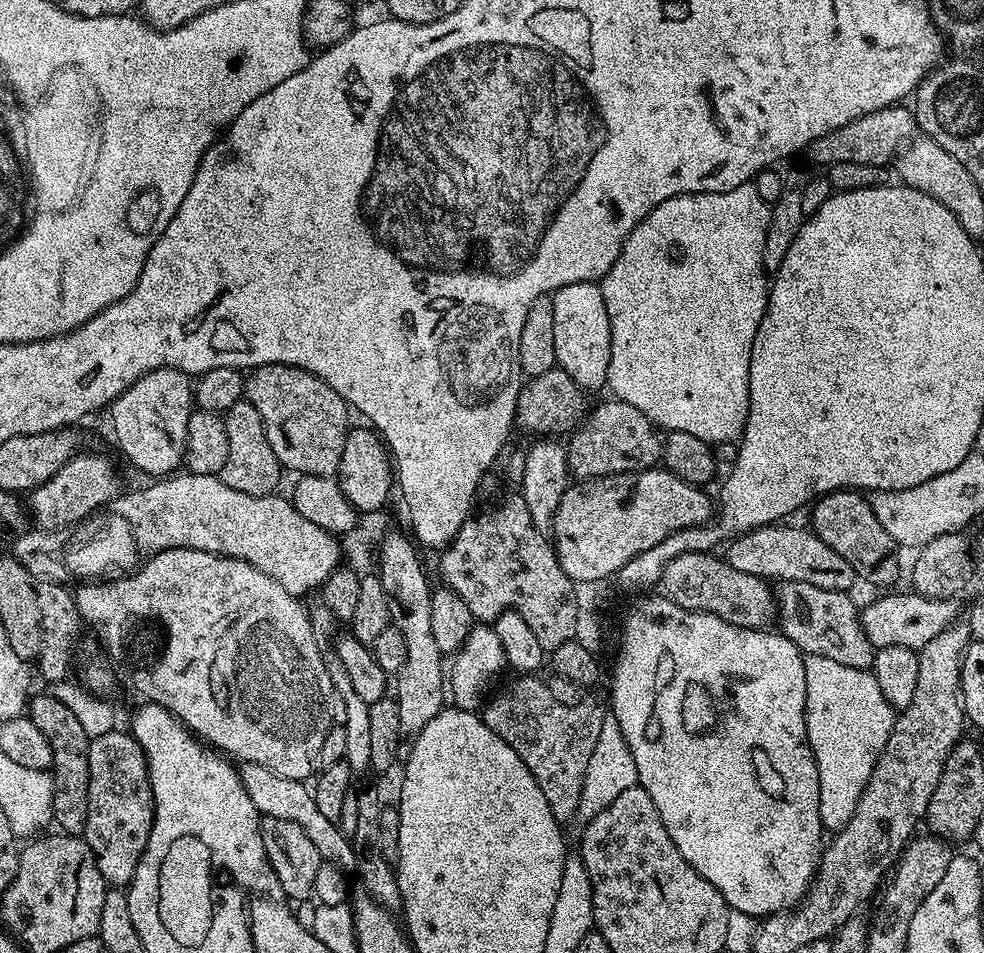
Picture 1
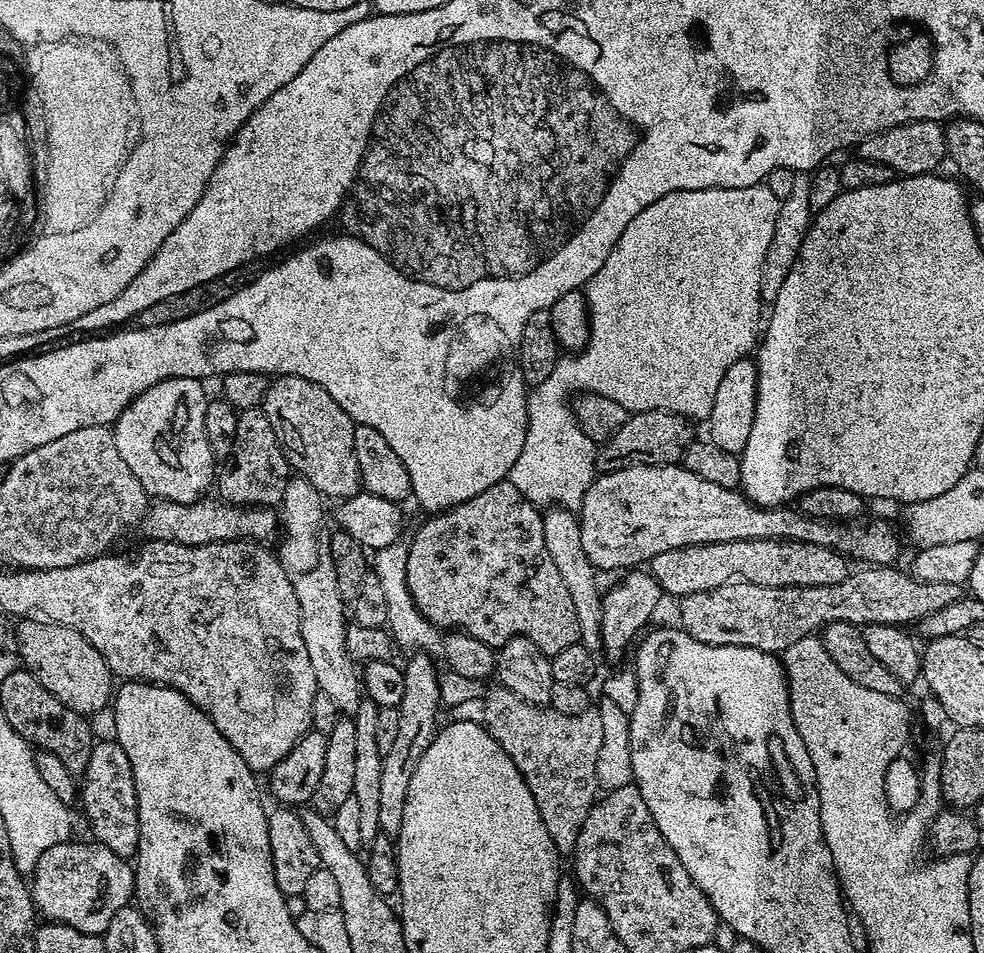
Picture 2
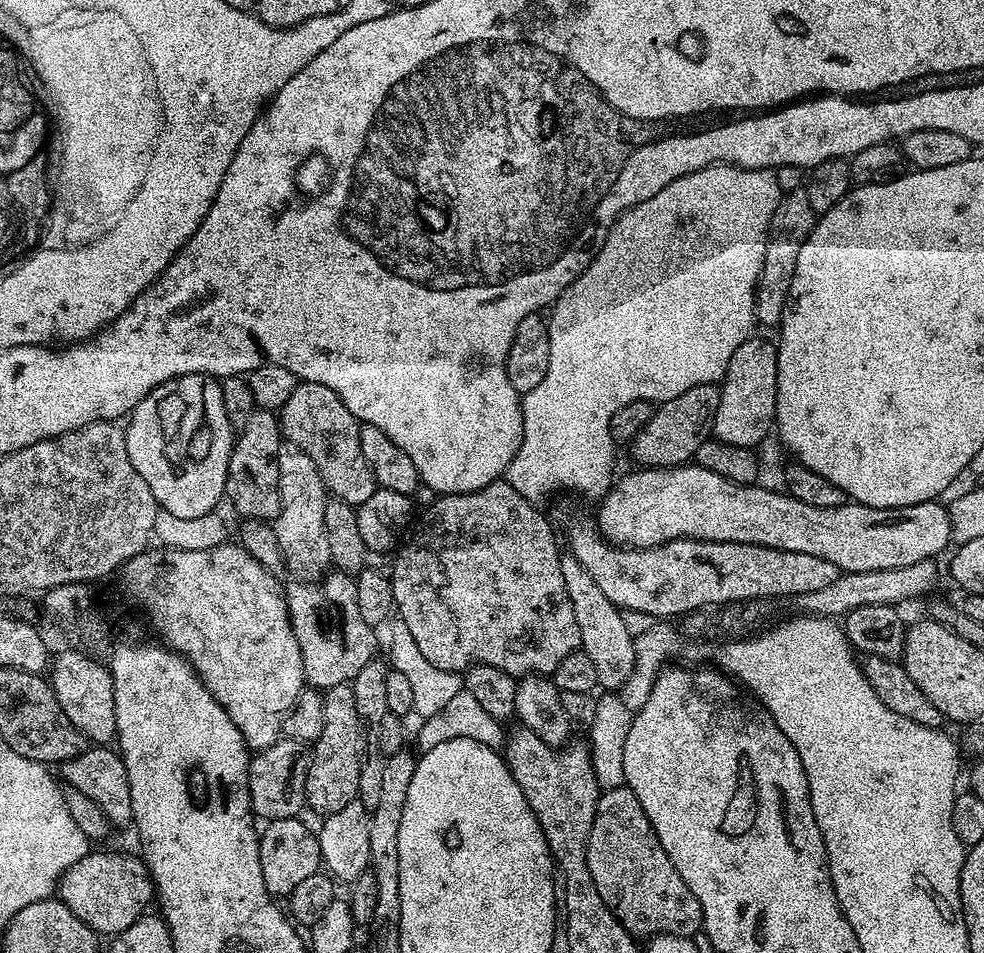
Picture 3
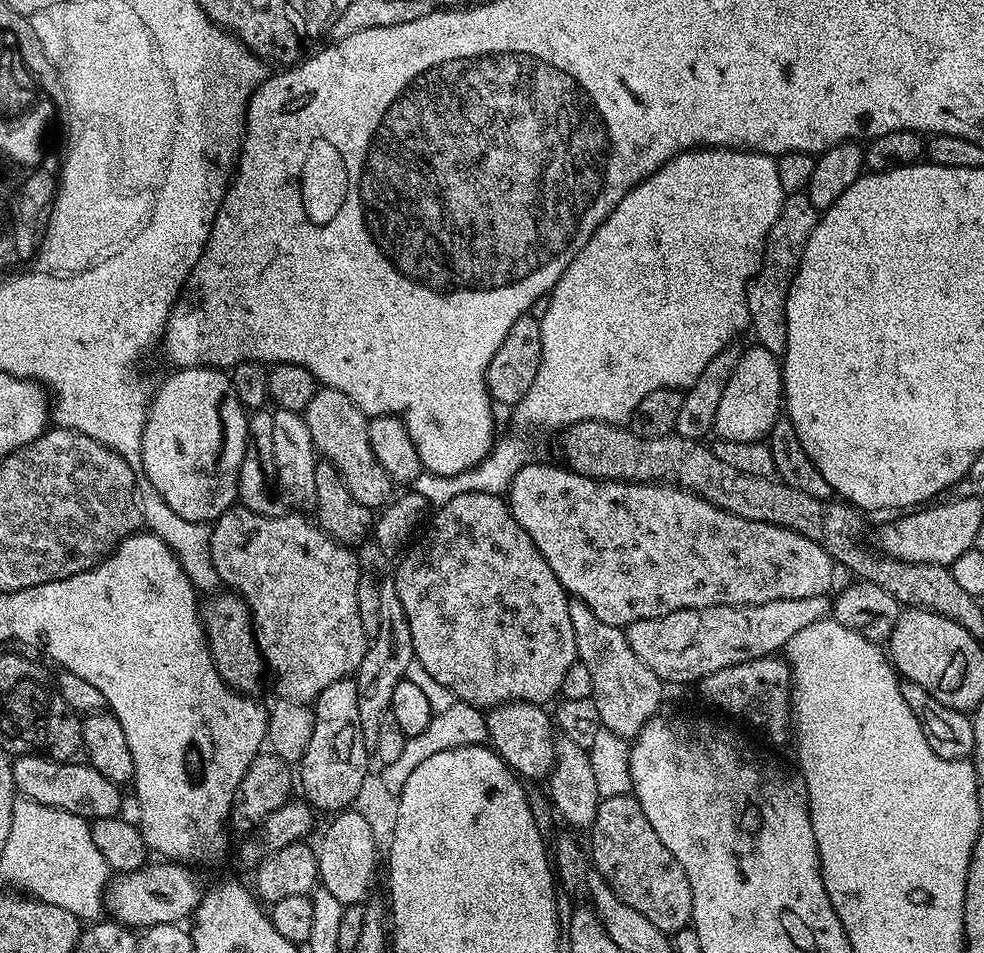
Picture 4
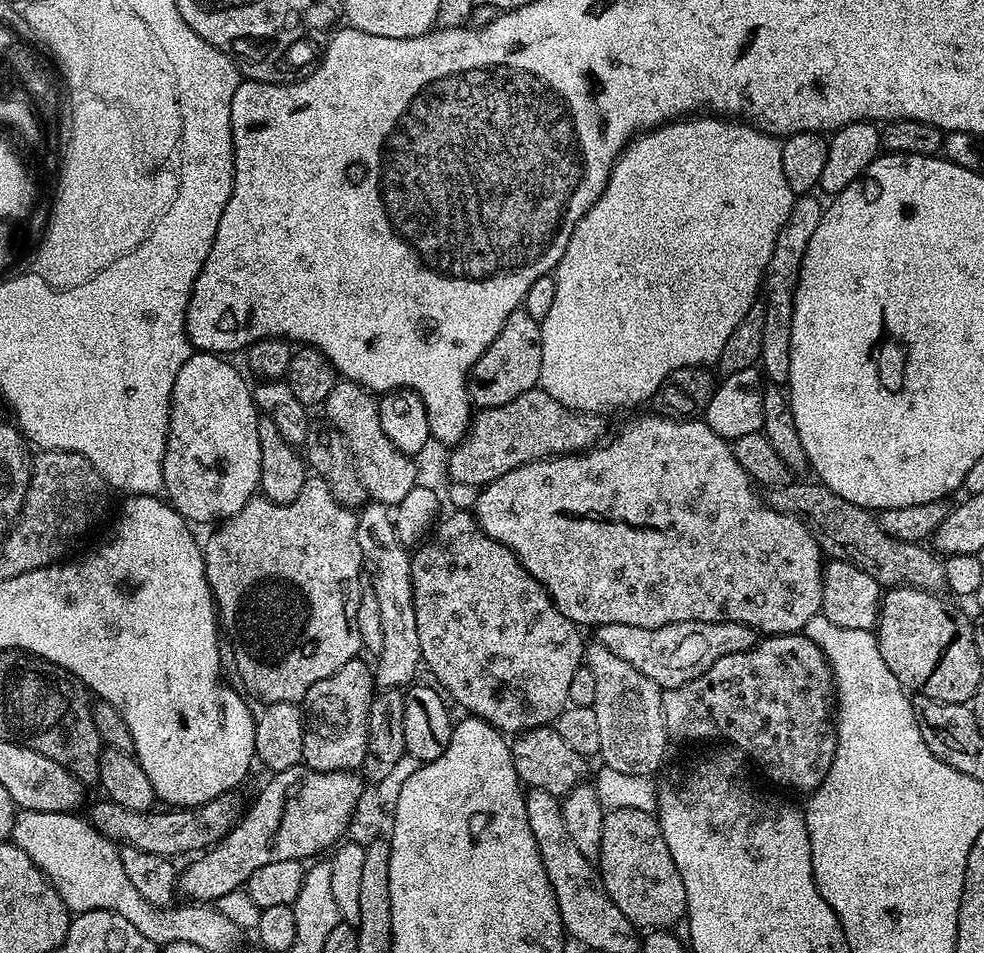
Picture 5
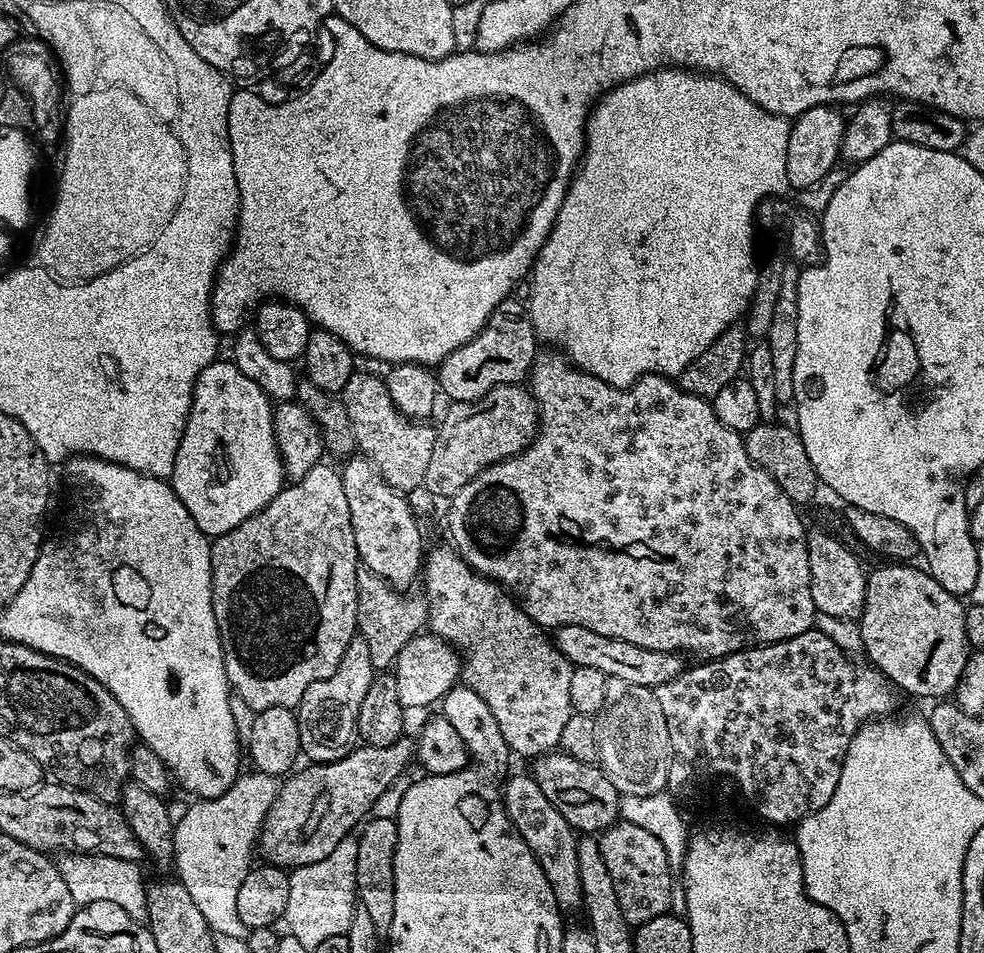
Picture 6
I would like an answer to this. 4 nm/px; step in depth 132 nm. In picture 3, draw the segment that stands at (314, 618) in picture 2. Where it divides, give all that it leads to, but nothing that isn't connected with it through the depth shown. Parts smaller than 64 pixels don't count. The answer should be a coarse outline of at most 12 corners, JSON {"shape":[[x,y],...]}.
{"shape":[[278,454],[283,565],[319,581],[332,563],[330,496],[310,454]]}

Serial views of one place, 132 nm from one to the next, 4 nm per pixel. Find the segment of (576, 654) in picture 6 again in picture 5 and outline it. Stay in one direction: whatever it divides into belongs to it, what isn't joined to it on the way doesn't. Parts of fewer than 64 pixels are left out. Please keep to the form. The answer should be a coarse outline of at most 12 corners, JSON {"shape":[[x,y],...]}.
{"shape":[[622,622],[595,639],[660,689],[758,642],[738,622]]}

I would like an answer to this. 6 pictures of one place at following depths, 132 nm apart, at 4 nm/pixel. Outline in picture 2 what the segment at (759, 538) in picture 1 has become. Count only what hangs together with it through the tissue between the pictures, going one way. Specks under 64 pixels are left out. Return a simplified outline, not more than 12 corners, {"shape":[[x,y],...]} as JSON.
{"shape":[[797,540],[666,550],[650,562],[679,598],[733,581],[830,586],[843,552]]}

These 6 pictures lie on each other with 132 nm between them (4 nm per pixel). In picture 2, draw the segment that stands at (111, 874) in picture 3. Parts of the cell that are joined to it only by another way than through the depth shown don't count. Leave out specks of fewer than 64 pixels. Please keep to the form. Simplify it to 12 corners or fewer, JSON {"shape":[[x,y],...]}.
{"shape":[[69,838],[38,858],[45,921],[100,936],[136,887],[105,844]]}

